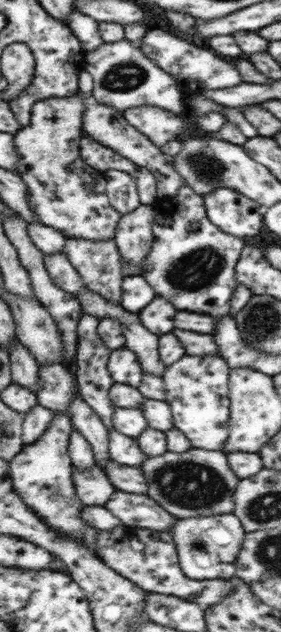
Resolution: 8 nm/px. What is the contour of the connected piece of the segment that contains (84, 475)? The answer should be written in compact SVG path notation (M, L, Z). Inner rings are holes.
M73 466L73 483L79 499L86 506L104 506L116 490L100 466L87 469Z

